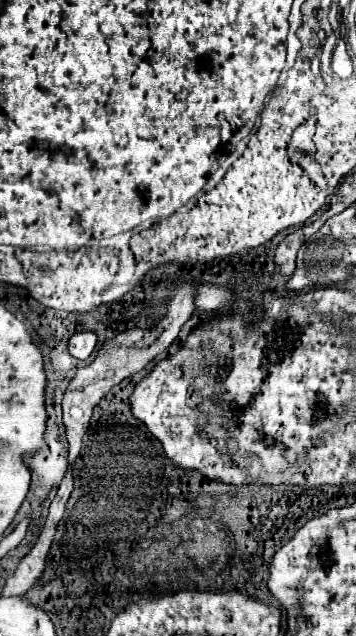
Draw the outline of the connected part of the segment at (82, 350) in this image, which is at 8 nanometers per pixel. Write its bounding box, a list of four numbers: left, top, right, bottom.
[68,332,98,360]

